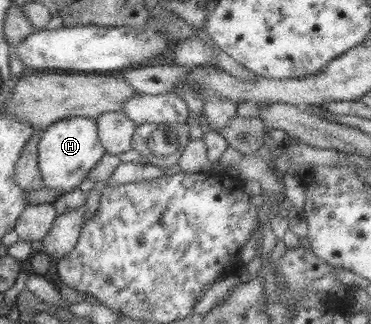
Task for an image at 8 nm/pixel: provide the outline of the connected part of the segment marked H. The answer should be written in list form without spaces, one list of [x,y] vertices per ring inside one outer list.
[[[67,117],[55,121],[41,131],[40,135],[37,148],[38,168],[44,187],[60,191],[60,195],[78,187],[106,152],[98,140],[95,121],[85,117]]]

